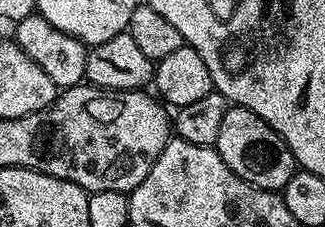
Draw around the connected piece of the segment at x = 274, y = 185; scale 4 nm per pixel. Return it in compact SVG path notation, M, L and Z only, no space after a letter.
M227 106L220 124L220 137L216 150L224 165L228 165L228 169L232 169L236 177L265 191L281 192L296 170L294 155L276 133L276 129L272 129L268 121L243 107Z

